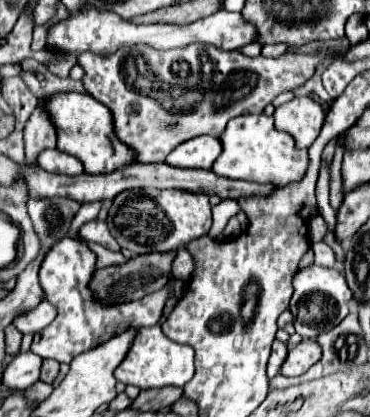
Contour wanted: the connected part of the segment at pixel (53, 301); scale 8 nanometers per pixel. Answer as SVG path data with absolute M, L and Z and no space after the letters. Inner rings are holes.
M64 237L60 239L44 257L40 265L40 285L46 293L46 301L58 309L56 319L44 327L36 339L32 341L32 353L40 357L50 357L60 363L70 363L78 353L90 351L112 337L134 329L134 327L150 327L160 321L162 307L170 295L170 289L164 287L154 295L146 295L140 301L118 303L118 305L102 305L90 289L90 281L96 271L96 253L88 249L86 243L78 239Z

